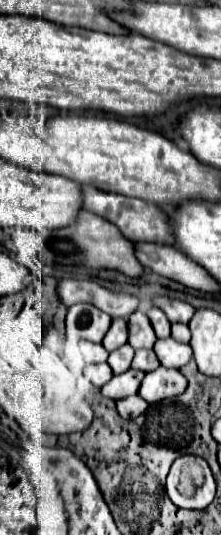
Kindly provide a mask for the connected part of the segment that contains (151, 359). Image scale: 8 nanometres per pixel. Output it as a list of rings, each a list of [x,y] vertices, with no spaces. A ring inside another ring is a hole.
[[[136,350],[134,360],[132,360],[132,368],[140,368],[144,372],[150,372],[158,366],[160,366],[160,362],[158,362],[154,350]]]

